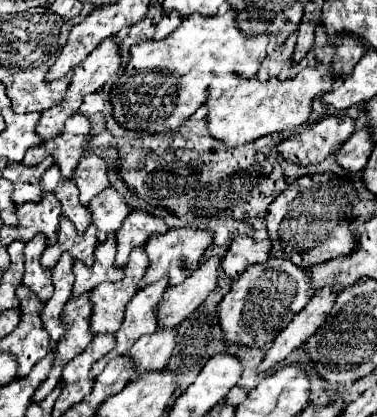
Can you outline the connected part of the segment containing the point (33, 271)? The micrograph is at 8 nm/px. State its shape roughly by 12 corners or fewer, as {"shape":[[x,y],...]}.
{"shape":[[45,234],[25,246],[27,284],[43,302],[53,294],[51,270],[43,270]]}

